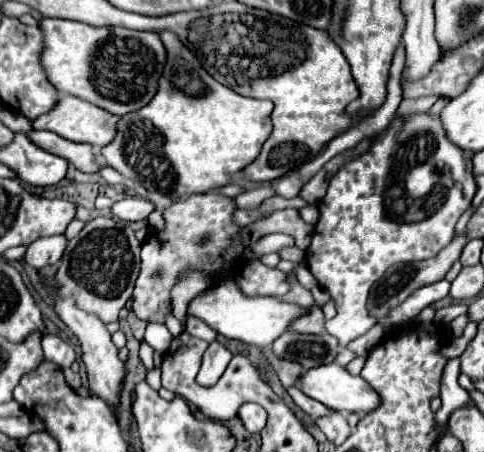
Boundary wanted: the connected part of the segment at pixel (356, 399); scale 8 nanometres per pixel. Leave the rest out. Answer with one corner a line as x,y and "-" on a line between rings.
324,364
312,370
306,370
298,376
296,388
300,388
306,396
322,402
324,406
336,410
336,412
360,412
366,414
370,410
374,410
378,406
378,394
360,378
360,376
352,376
346,368
338,366
338,364

